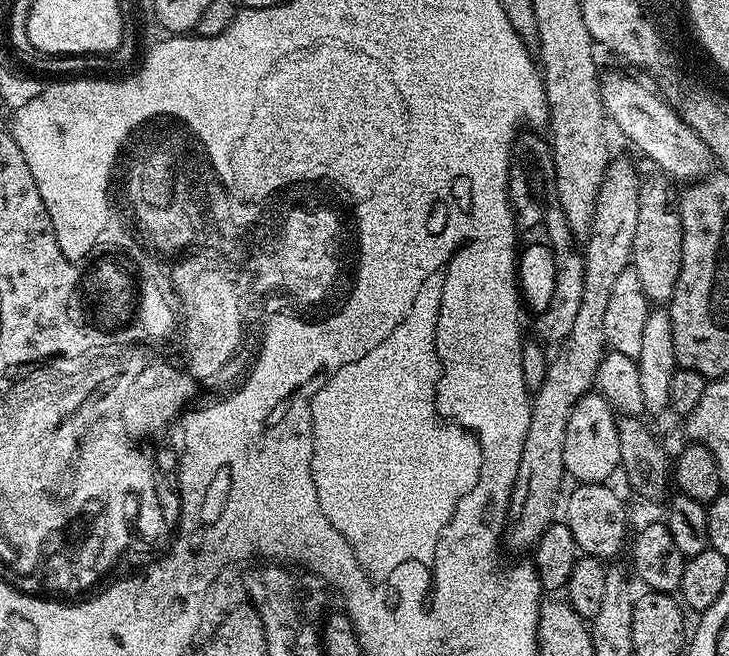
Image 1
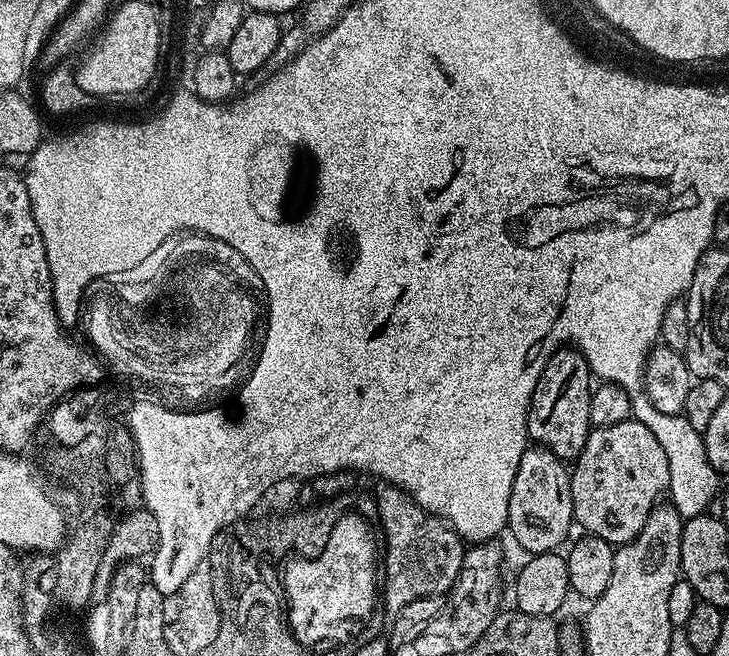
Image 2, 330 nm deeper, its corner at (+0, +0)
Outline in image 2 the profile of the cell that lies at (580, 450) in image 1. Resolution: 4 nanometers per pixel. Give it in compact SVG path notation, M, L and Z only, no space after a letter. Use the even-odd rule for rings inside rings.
M634 418L618 422L618 426L592 428L586 438L586 446L574 461L571 478L575 523L581 524L587 535L602 538L614 546L629 544L642 530L642 526L646 526L646 518L653 508L661 503L663 496L660 495L664 491L665 495L673 487L666 450L662 450L658 438L650 434L650 426L642 426L642 422Z

